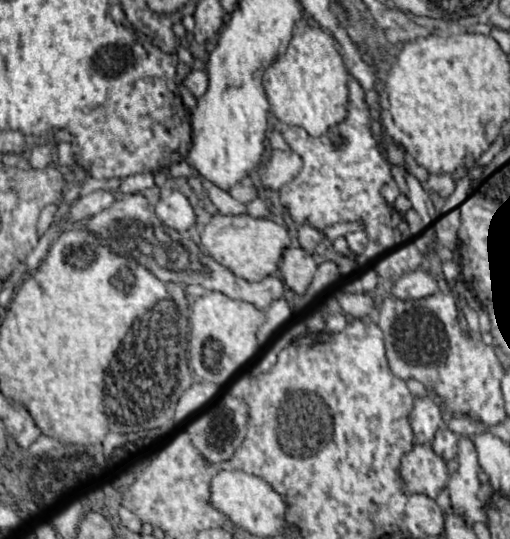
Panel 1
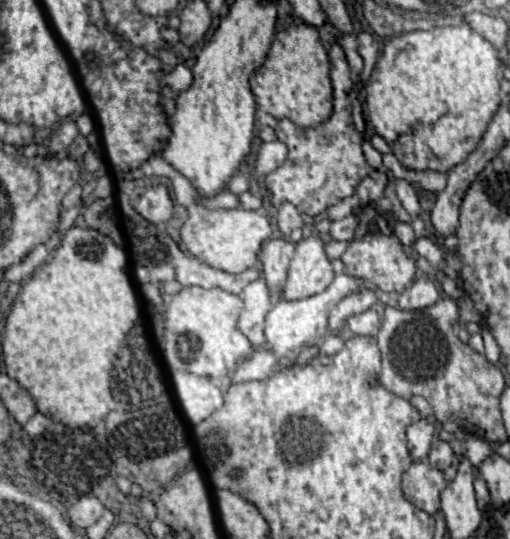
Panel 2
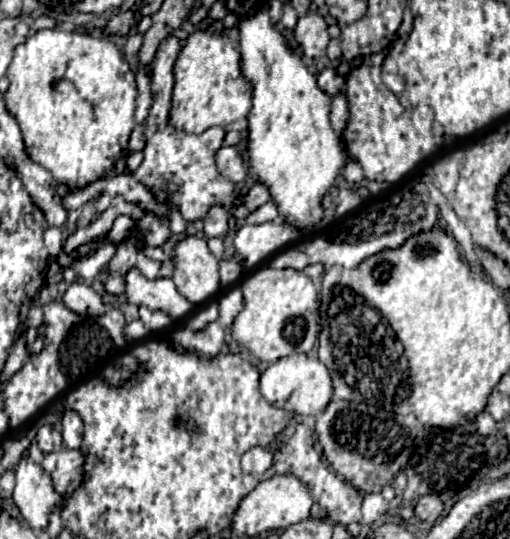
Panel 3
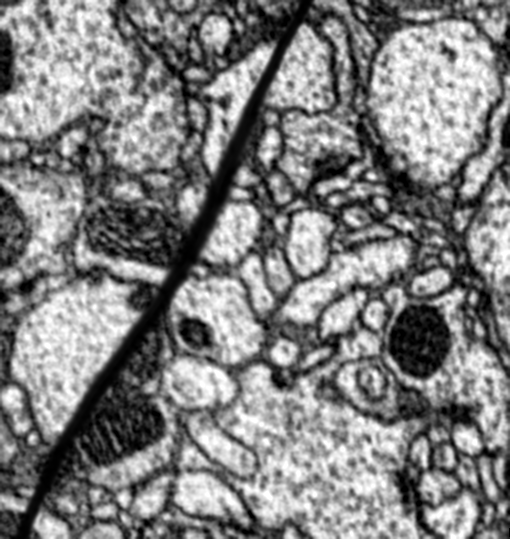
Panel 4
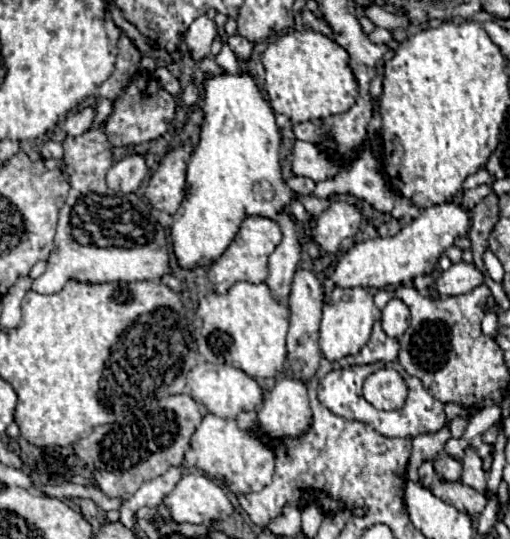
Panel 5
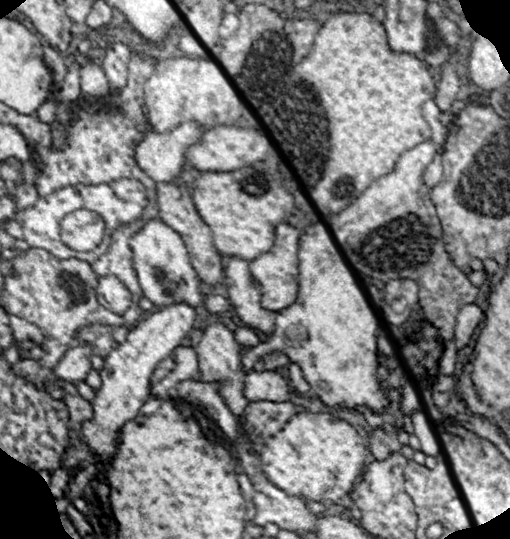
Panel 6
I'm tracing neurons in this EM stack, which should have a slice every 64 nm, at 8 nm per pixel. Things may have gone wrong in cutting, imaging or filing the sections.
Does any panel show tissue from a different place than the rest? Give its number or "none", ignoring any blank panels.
none

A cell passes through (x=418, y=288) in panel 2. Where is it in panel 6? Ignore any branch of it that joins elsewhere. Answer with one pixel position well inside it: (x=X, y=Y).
(x=73, y=367)

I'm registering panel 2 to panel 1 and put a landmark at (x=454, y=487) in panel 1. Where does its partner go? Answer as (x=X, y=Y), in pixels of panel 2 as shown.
(x=449, y=495)

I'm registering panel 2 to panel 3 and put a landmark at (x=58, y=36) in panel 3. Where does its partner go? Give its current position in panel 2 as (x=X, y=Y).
(x=449, y=32)

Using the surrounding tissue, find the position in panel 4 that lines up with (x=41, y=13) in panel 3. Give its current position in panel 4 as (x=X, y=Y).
(x=461, y=1)

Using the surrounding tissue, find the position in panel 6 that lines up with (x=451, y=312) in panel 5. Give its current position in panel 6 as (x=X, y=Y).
(x=70, y=326)

